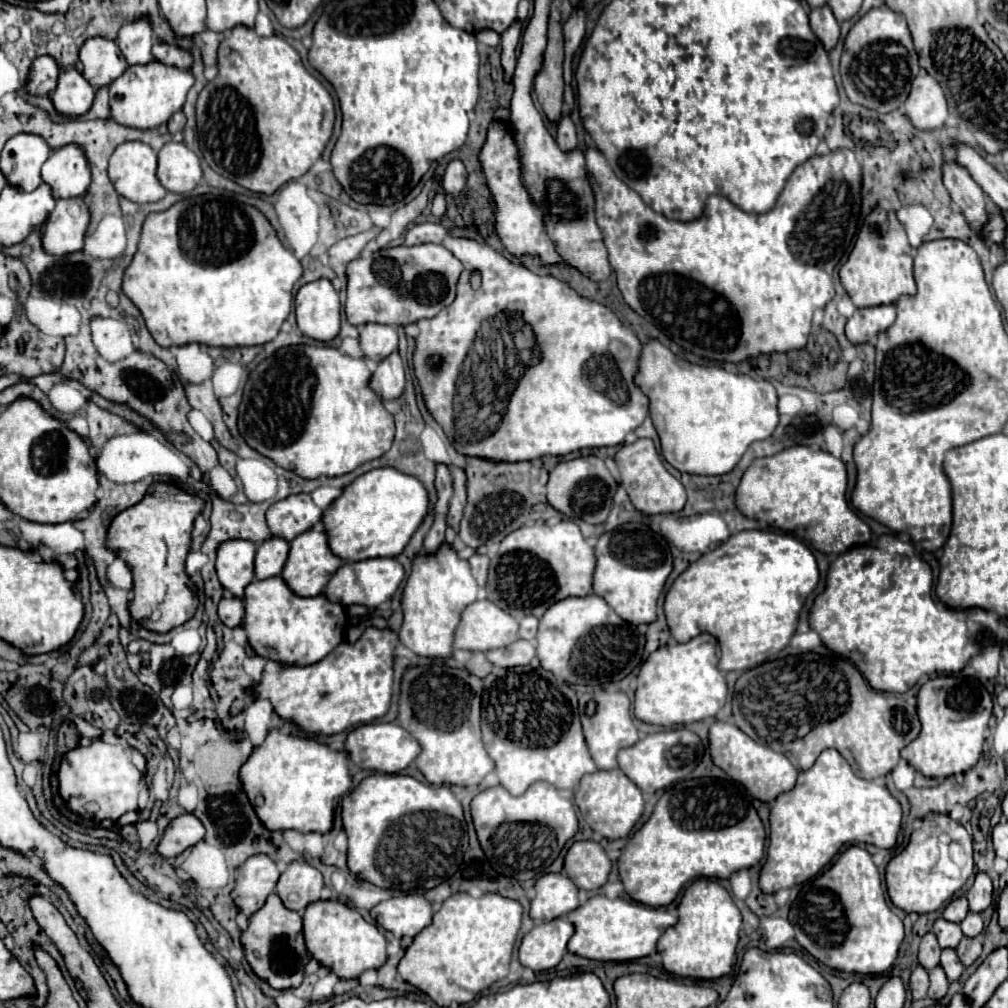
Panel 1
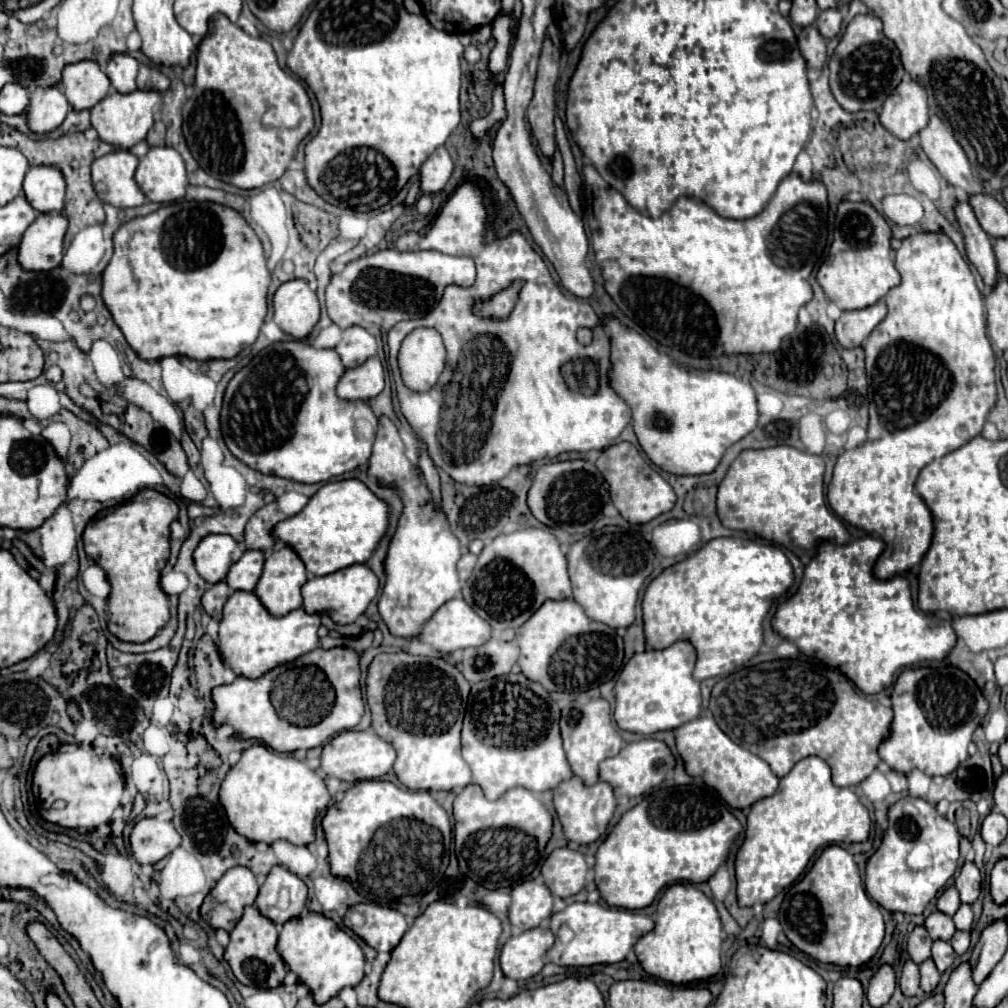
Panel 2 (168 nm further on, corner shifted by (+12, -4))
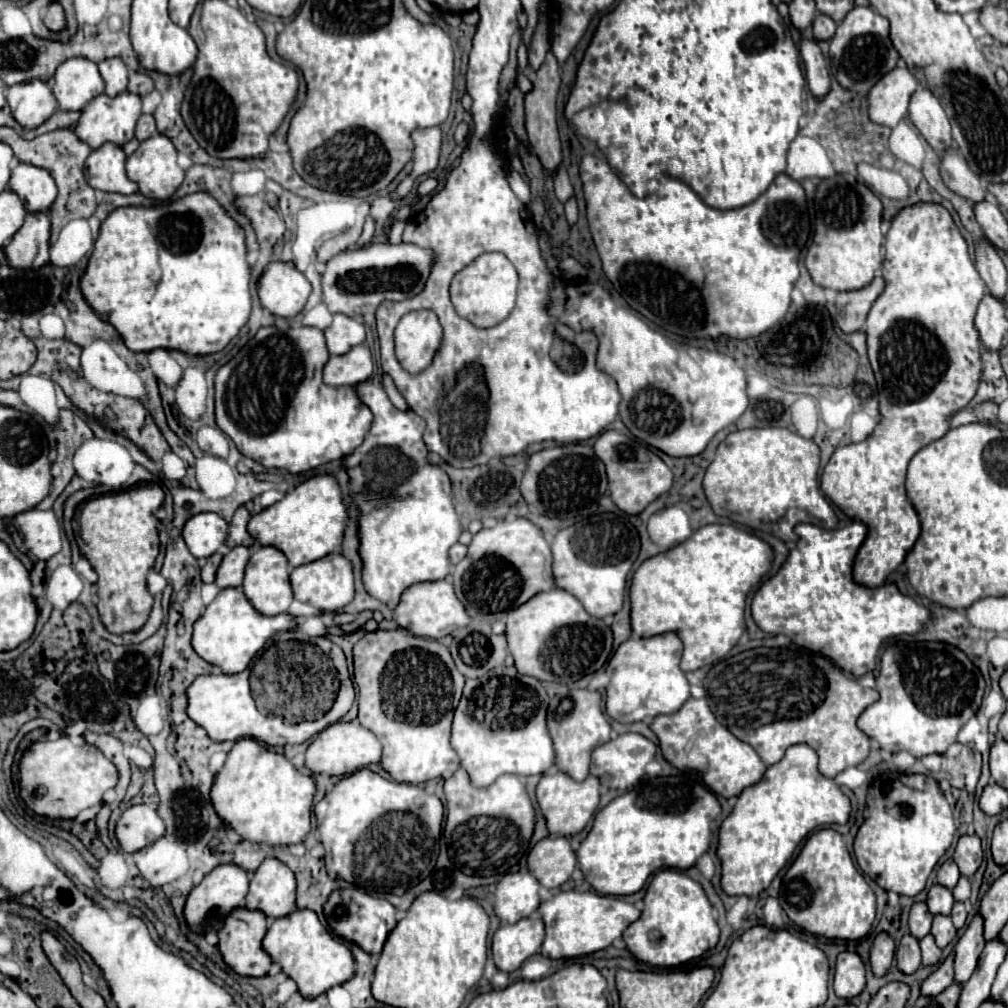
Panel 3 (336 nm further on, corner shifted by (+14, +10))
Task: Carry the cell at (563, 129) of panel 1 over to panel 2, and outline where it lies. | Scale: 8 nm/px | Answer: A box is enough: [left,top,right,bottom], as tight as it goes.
[551,150,563,186]

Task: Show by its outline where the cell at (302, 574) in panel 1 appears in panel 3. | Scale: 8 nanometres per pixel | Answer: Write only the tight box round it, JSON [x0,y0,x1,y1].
[243,544,293,616]

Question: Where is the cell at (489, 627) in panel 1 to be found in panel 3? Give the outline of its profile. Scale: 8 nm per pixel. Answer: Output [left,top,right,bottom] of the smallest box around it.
[393,580,471,638]

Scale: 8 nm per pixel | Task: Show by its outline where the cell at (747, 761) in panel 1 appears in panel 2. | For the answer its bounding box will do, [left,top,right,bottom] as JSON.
[675,716,779,810]

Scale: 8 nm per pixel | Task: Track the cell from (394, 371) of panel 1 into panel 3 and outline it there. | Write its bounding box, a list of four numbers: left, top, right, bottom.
[323,344,373,386]

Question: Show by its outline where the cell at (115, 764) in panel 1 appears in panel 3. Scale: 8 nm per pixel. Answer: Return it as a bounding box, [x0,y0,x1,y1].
[21,736,117,818]

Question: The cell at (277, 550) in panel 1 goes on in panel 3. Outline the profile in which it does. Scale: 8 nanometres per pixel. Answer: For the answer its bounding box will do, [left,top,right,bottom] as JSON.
[215,546,249,588]

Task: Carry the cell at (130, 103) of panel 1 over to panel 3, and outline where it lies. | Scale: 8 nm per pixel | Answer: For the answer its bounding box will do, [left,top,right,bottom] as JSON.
[75,90,143,148]

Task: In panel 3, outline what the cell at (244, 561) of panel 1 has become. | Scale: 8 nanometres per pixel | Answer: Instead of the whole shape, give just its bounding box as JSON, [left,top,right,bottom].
[183,512,229,558]

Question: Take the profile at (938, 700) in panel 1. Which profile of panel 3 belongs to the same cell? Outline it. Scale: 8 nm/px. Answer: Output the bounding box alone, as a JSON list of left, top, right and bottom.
[857,640,985,758]

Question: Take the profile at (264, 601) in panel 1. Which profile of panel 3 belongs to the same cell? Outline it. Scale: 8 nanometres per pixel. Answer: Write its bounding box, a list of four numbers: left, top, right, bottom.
[193,588,297,674]

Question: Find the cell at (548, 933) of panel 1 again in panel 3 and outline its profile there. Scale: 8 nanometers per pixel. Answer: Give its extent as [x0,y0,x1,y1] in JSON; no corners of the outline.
[491,916,545,972]

